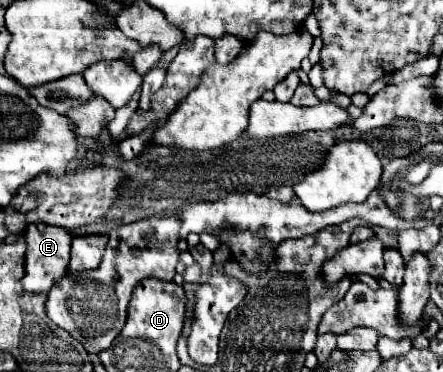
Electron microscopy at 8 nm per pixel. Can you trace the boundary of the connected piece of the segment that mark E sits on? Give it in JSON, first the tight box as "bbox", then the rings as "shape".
{"bbox":[21,225,71,293],"shape":[[[29,225],[23,233],[27,251],[25,251],[25,275],[21,285],[31,293],[49,293],[51,287],[67,275],[69,267],[69,251],[71,251],[71,235],[67,229],[53,225]]]}

